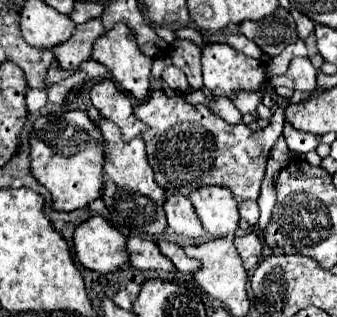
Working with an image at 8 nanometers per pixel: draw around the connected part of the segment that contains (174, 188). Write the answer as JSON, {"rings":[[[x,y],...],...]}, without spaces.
{"rings":[[[161,88],[153,90],[145,102],[135,106],[135,116],[149,126],[149,130],[143,132],[143,140],[145,140],[147,156],[149,156],[149,166],[155,172],[155,182],[167,194],[179,192],[183,196],[189,196],[189,192],[193,192],[195,188],[213,184],[213,186],[229,188],[237,204],[241,204],[245,200],[259,198],[263,176],[265,176],[265,162],[269,158],[269,152],[271,152],[275,140],[283,132],[283,112],[279,112],[279,110],[275,110],[273,120],[265,130],[253,132],[243,122],[227,124],[225,120],[213,116],[211,110],[203,104],[193,106],[193,104],[185,102],[185,94],[181,94],[181,92],[177,92],[175,96],[169,98],[169,96],[165,96],[165,92]]]}

